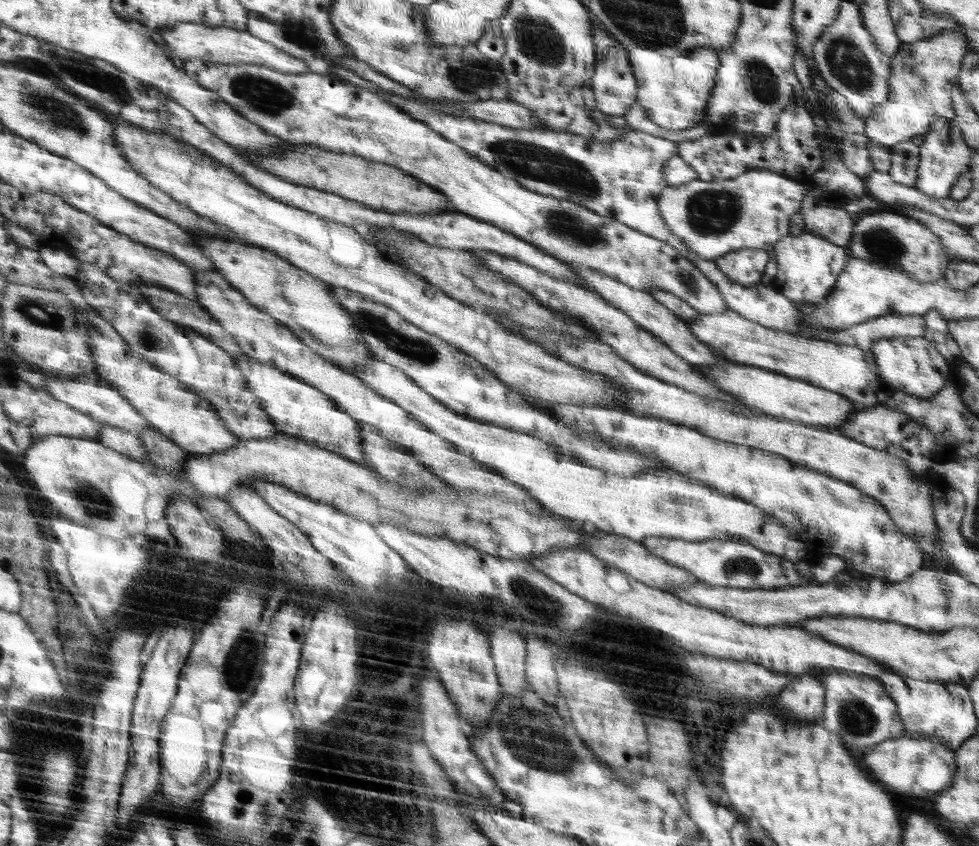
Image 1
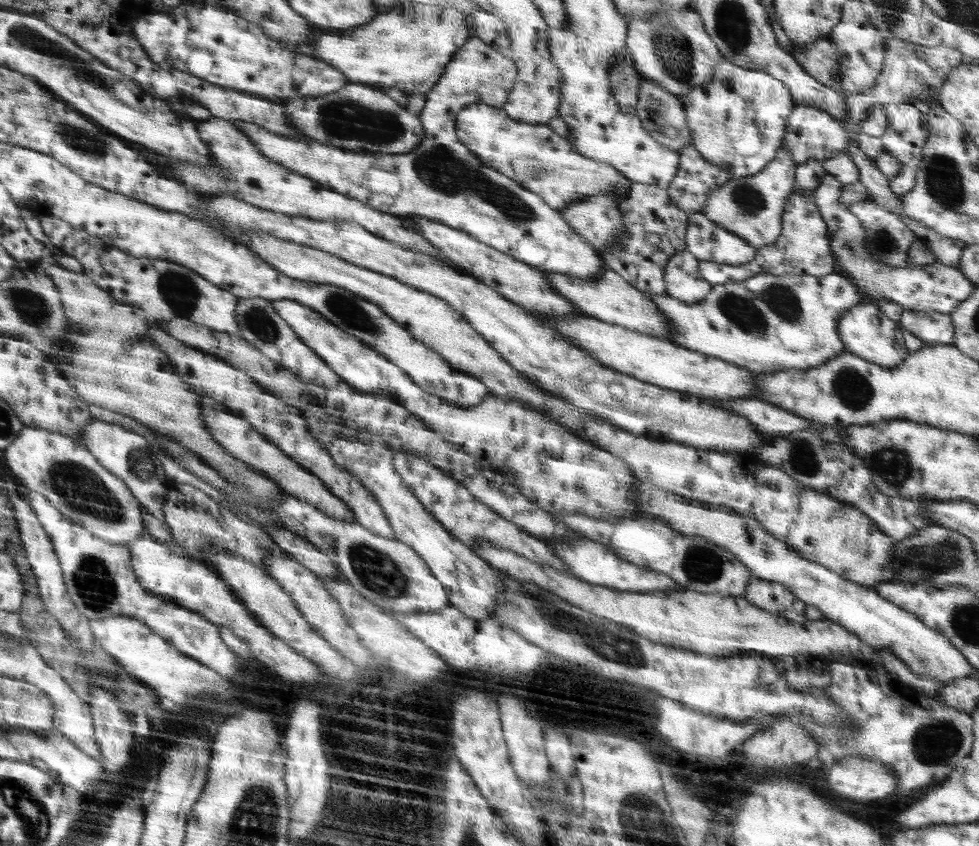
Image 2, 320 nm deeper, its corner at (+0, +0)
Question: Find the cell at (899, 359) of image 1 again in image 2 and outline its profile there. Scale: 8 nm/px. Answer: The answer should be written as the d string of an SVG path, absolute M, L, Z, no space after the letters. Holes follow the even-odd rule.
M872 301L855 304L837 322L838 338L848 353L878 364L883 369L902 366L909 352L905 348L903 330L895 320L890 320Z

